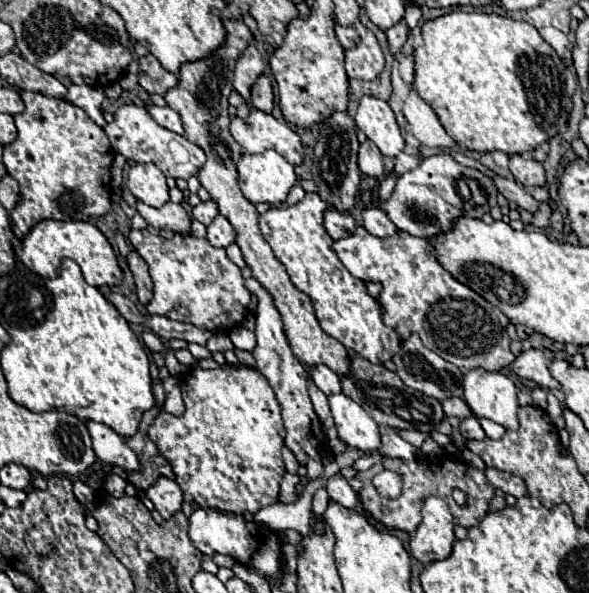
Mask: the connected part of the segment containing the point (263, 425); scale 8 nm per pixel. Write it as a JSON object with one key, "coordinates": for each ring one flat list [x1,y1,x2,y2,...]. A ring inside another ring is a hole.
{"coordinates":[[193,368,181,382,181,392,185,402,183,416,161,412,149,426,149,438,171,462,177,476,175,482,181,486,185,502,233,514,243,514,245,510,255,514,259,508,275,504,279,500,279,482,285,474,285,464,281,460,285,432,279,402,265,376,255,368]]}

